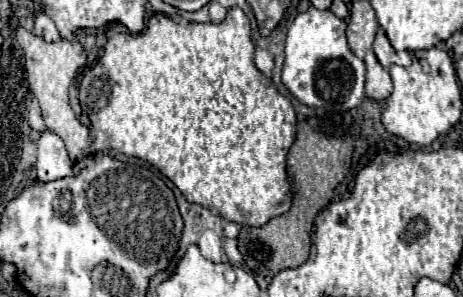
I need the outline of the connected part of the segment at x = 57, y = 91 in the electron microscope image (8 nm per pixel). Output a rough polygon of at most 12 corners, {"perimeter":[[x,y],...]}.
{"perimeter":[[24,27],[28,85],[46,127],[72,161],[88,155],[90,131],[68,103],[86,53],[78,41],[46,43]]}

